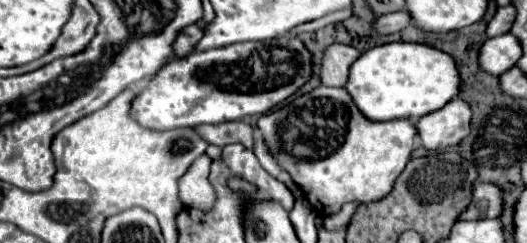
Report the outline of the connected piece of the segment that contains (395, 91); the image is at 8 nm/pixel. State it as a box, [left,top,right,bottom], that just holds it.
[347,42,461,120]

